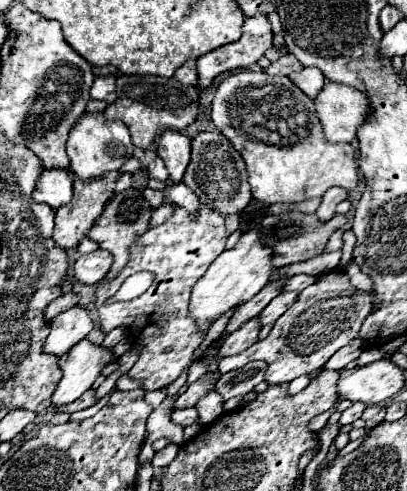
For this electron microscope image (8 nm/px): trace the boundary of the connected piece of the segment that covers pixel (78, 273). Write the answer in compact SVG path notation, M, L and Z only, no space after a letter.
M98 249L94 253L82 255L74 263L74 277L80 283L94 285L94 283L100 283L106 277L106 273L110 271L110 267L112 267L112 255L110 255L110 251Z

